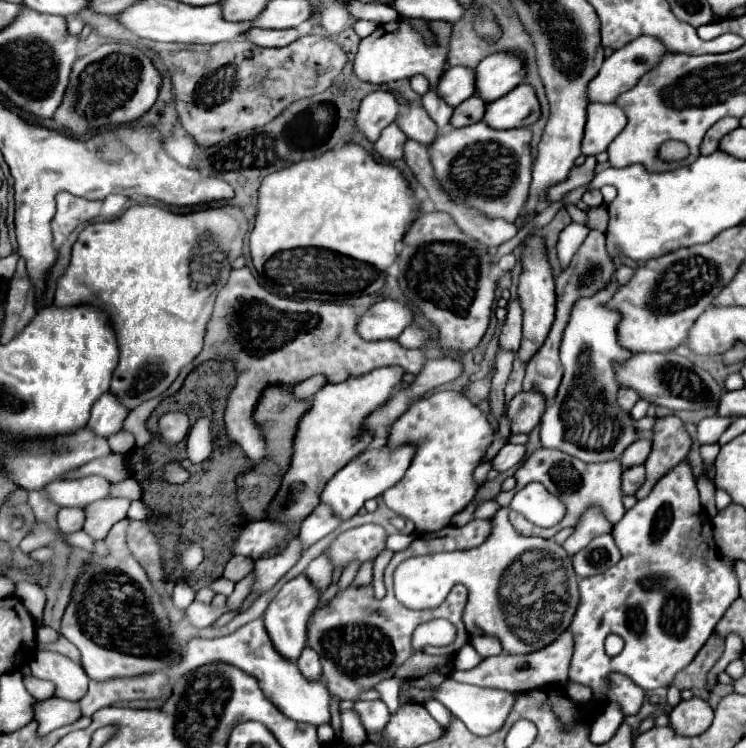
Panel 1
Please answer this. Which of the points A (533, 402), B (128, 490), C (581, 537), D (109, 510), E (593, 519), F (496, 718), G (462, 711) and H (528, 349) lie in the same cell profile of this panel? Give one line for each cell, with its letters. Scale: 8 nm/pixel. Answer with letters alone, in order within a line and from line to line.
A
B
C E
D
F G
H

